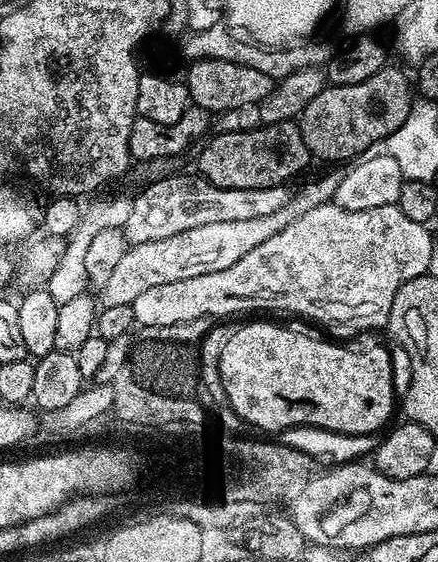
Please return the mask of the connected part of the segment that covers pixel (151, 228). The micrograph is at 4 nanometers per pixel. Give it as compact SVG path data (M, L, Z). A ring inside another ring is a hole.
M197 173L191 175L163 174L139 193L126 215L124 234L127 244L162 241L196 225L212 225L212 221L248 221L251 217L266 217L288 205L292 191L289 186L264 189L220 189Z

